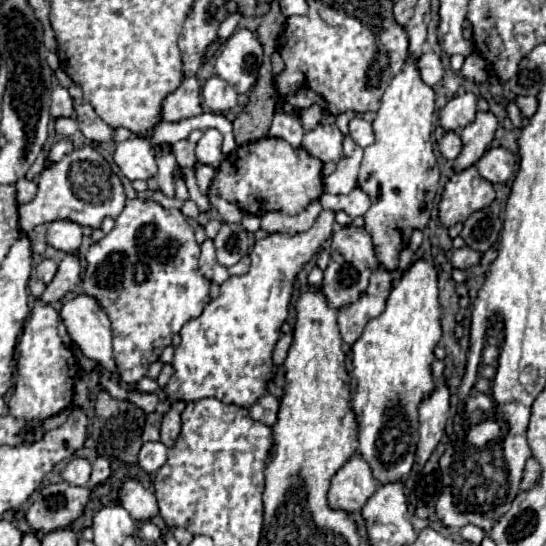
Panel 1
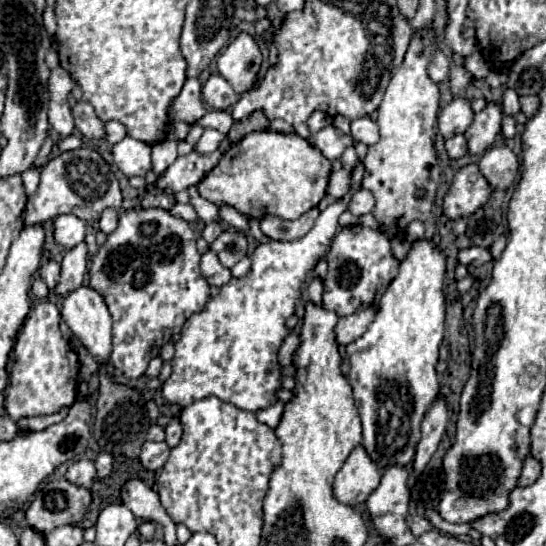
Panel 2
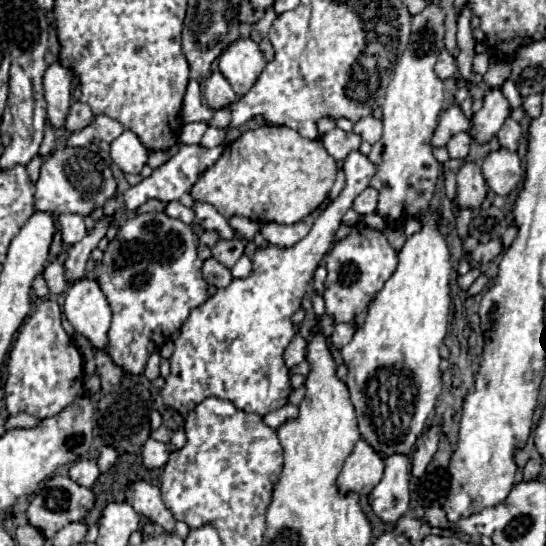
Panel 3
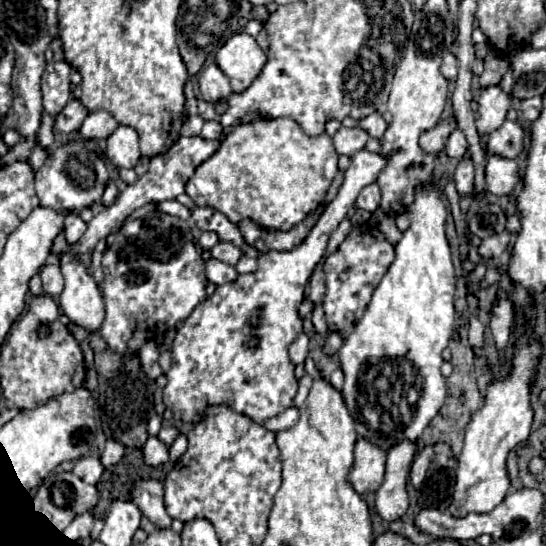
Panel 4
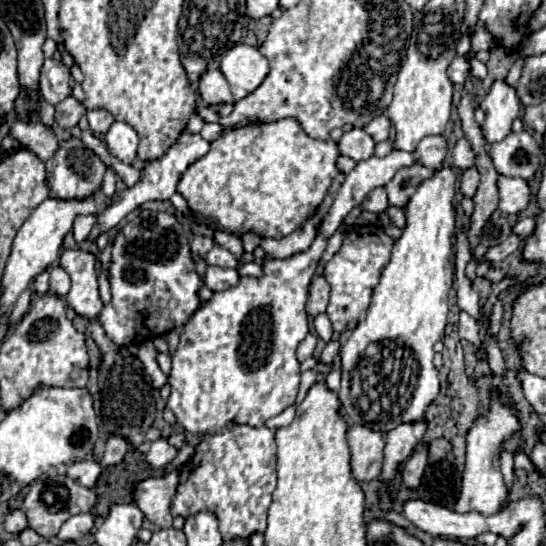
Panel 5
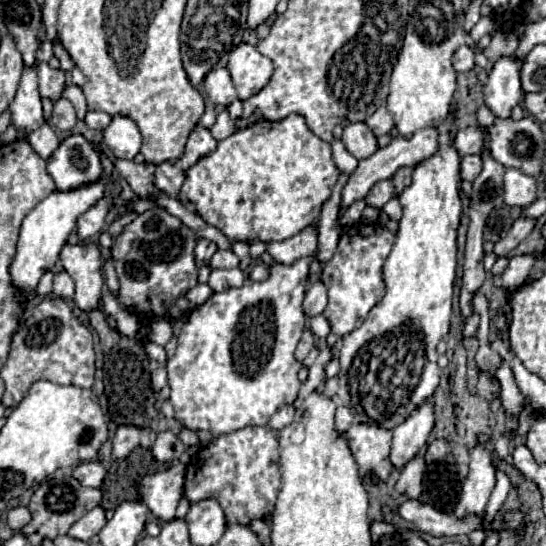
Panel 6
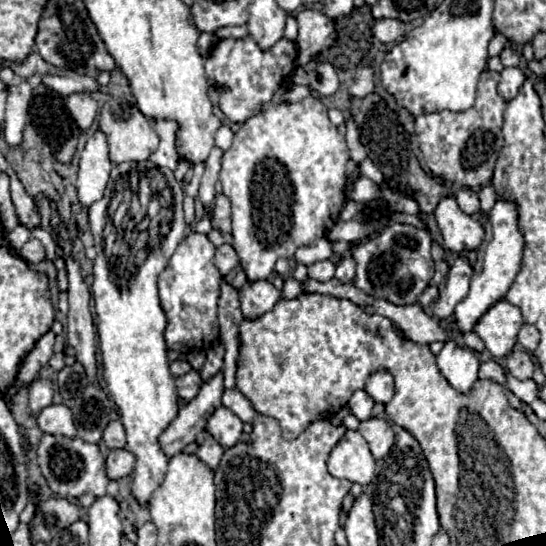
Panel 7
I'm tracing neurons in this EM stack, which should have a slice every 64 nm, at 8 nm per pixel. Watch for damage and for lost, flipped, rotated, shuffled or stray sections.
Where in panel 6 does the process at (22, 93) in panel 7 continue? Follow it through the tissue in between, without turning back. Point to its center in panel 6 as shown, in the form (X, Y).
(475, 491)

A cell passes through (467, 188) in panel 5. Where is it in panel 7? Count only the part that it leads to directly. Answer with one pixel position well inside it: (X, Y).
(113, 436)

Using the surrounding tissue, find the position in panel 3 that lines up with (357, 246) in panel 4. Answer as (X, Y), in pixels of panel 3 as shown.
(359, 247)

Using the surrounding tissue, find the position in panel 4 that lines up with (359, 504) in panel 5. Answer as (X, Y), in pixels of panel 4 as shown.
(366, 514)

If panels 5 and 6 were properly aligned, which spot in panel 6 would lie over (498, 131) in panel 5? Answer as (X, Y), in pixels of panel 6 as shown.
(497, 119)

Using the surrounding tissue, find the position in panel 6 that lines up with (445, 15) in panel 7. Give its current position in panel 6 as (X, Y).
(35, 471)

